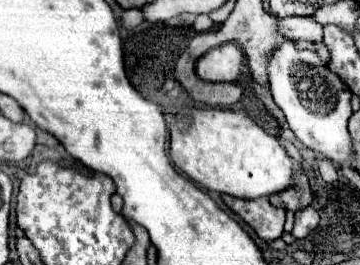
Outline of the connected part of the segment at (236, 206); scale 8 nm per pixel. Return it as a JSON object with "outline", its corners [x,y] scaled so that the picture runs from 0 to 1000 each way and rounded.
{"outline":[[[614,736],[614,751],[647,804],[658,804],[681,842],[692,842],[731,909],[747,917],[786,887],[792,789],[781,789],[781,781],[764,789],[742,743],[681,758],[681,751]]]}

